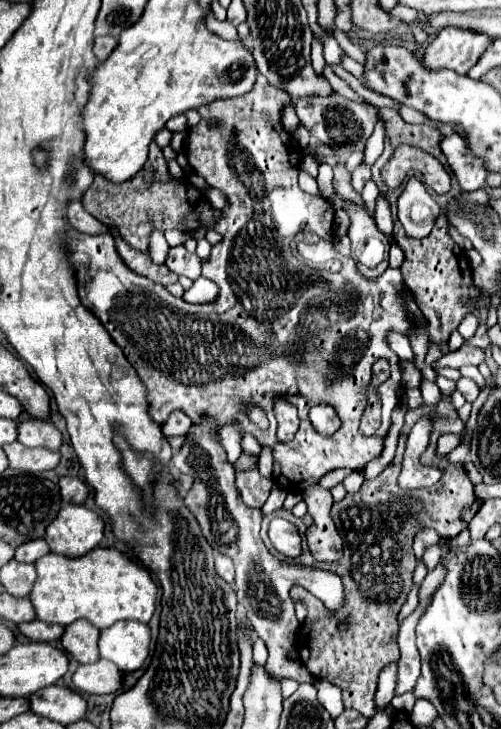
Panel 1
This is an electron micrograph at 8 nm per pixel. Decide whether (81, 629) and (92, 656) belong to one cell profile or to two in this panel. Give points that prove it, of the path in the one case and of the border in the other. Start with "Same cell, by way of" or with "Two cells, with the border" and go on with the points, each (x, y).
Same cell, by way of (92, 651)

